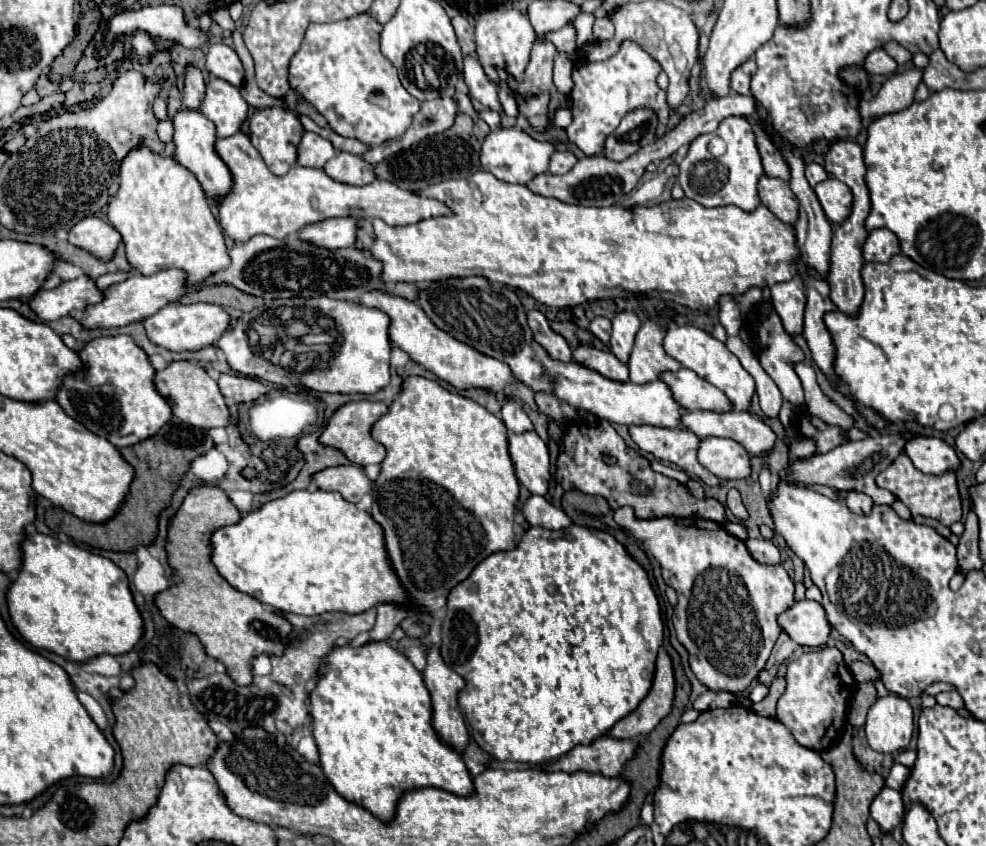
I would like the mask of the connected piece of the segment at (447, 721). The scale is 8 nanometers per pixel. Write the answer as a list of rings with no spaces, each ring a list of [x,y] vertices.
[[[431,645],[429,651],[427,651],[427,667],[423,671],[423,679],[425,679],[425,685],[431,693],[431,699],[433,699],[433,725],[435,725],[435,731],[439,733],[439,737],[443,741],[447,741],[449,745],[453,745],[455,749],[463,749],[469,741],[469,735],[467,735],[467,727],[465,727],[465,719],[463,719],[463,713],[459,709],[459,703],[457,703],[457,697],[459,697],[459,691],[463,689],[465,681],[461,675],[457,675],[453,669],[449,669],[439,653],[439,645]]]

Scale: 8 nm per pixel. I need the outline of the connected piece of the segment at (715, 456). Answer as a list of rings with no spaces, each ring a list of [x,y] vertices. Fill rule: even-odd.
[[[705,437],[697,447],[699,463],[721,479],[741,479],[751,473],[749,455],[737,441],[721,437]]]

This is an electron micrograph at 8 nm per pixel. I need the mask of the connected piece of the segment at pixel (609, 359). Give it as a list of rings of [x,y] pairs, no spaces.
[[[581,343],[573,349],[573,357],[577,363],[599,371],[601,375],[605,375],[613,381],[629,381],[627,365],[617,361],[617,357],[613,357],[613,353],[609,353],[609,351],[601,351],[601,349],[595,349],[591,345]]]

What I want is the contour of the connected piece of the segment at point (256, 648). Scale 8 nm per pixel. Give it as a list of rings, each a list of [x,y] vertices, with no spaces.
[[[201,485],[189,491],[185,503],[169,525],[167,539],[169,565],[181,581],[159,593],[155,605],[171,625],[195,633],[207,655],[221,659],[229,677],[237,685],[249,685],[253,681],[251,661],[257,655],[281,655],[285,645],[289,645],[289,633],[293,627],[285,617],[267,609],[255,597],[233,589],[217,573],[217,567],[211,561],[211,535],[223,525],[235,525],[239,519],[239,509],[223,489]]]

